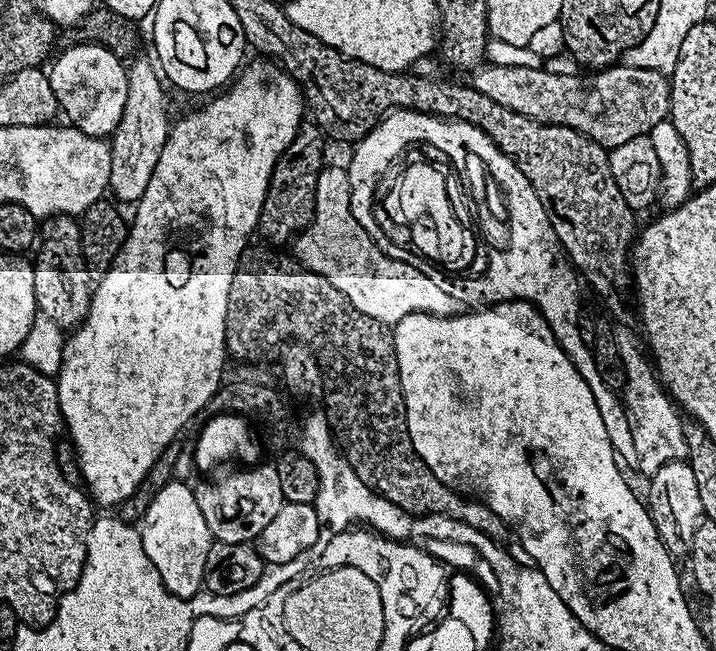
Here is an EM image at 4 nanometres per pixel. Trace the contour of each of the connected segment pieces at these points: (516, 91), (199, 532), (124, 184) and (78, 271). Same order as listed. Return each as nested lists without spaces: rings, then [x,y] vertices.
[[[484,62],[471,69],[470,76],[472,88],[486,98],[494,98],[498,106],[506,106],[543,124],[570,126],[609,150],[622,146],[622,142],[630,142],[630,138],[646,136],[651,128],[658,126],[658,122],[669,119],[672,107],[672,86],[667,75],[658,70],[639,69],[638,66],[623,62],[593,71],[588,77],[584,77],[584,74],[552,74],[543,66],[498,66]]]
[[[172,479],[162,486],[158,494],[152,496],[150,506],[138,527],[146,558],[154,562],[166,590],[175,596],[190,597],[201,591],[206,570],[206,554],[214,537],[206,518],[202,518],[202,509],[198,506],[195,491],[187,483]]]
[[[151,59],[135,60],[126,68],[126,106],[122,110],[122,118],[115,132],[110,137],[112,153],[108,170],[108,192],[117,201],[135,202],[142,198],[146,186],[150,186],[150,174],[154,174],[154,166],[158,166],[158,158],[162,158],[162,146],[166,146],[170,131],[170,119],[168,120],[168,112],[164,106],[165,85],[162,83],[161,73]]]
[[[49,216],[39,225],[38,243],[35,245],[36,260],[32,264],[34,270],[34,298],[39,315],[50,318],[50,322],[59,328],[74,330],[84,321],[88,307],[92,301],[94,276],[82,254],[79,223],[71,216]]]

